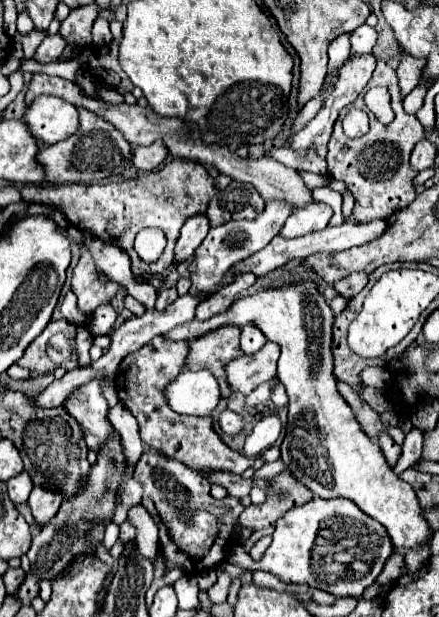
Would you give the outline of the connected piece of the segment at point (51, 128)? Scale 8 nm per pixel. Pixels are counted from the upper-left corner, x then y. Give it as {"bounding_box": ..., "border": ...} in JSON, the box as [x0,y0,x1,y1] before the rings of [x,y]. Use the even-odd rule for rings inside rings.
{"bounding_box":[24,97,78,145],"border":[[[40,97],[26,109],[24,119],[36,139],[54,145],[78,129],[78,109],[60,97]]]}

